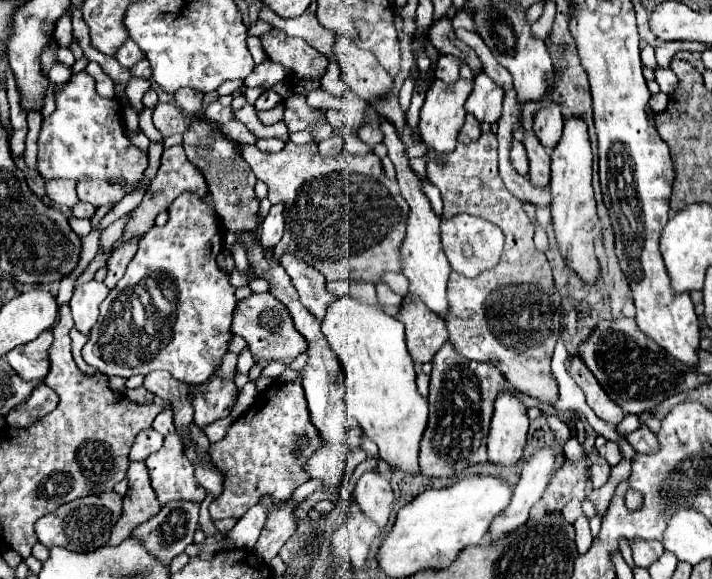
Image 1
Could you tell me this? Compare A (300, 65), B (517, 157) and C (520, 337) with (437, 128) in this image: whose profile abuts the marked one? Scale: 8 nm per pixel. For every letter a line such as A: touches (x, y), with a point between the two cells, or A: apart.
A: apart
B: apart
C: touches (443, 153)

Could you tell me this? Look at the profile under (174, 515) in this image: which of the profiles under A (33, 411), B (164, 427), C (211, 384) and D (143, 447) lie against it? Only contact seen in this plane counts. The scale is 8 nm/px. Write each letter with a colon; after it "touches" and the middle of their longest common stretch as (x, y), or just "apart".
A: apart
B: apart
C: apart
D: apart

